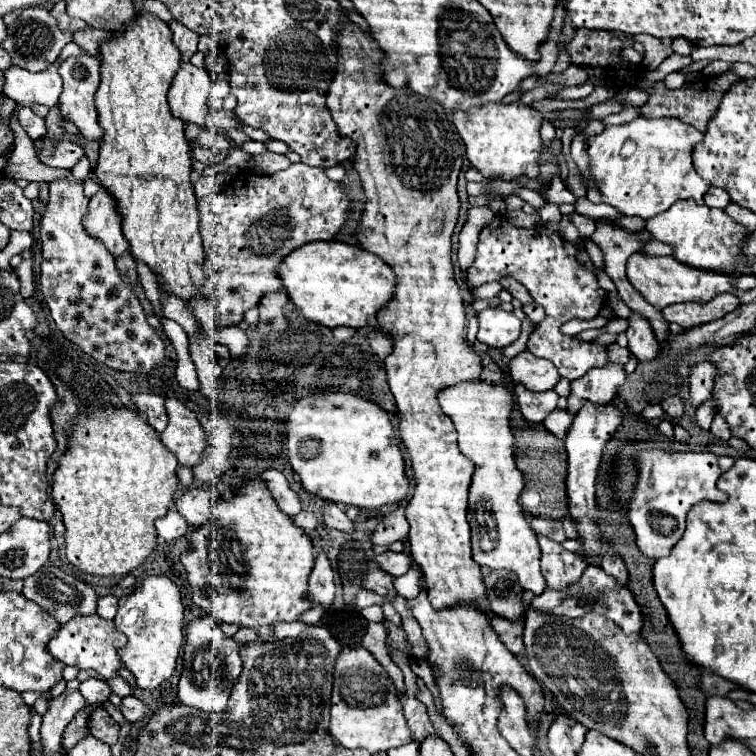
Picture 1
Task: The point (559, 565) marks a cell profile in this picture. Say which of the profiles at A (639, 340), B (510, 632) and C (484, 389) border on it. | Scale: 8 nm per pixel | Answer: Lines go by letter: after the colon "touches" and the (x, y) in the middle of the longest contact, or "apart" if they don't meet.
A: apart
B: apart
C: touches (540, 559)

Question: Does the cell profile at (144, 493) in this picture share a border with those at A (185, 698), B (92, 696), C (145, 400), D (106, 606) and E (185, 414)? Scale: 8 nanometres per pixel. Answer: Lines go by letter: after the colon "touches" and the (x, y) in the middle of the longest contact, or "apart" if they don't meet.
A: apart
B: apart
C: touches (147, 421)
D: apart
E: touches (168, 449)

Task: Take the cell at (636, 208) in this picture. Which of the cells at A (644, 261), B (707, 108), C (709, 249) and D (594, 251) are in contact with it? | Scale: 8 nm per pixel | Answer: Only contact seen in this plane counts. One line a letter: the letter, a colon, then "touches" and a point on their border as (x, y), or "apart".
A: apart
B: touches (674, 117)
C: touches (673, 203)
D: apart

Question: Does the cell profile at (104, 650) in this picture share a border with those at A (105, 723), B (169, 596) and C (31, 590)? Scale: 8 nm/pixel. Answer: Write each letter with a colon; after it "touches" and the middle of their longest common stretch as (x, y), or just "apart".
A: apart
B: touches (125, 643)
C: touches (77, 617)

